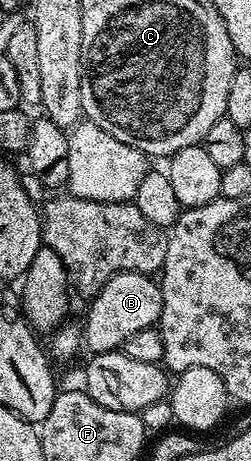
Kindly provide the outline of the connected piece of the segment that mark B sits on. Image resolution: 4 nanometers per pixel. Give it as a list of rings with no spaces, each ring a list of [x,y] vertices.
[[[122,271],[114,275],[90,300],[87,324],[82,324],[81,339],[88,352],[117,351],[133,333],[155,327],[161,317],[161,289],[150,275]]]

